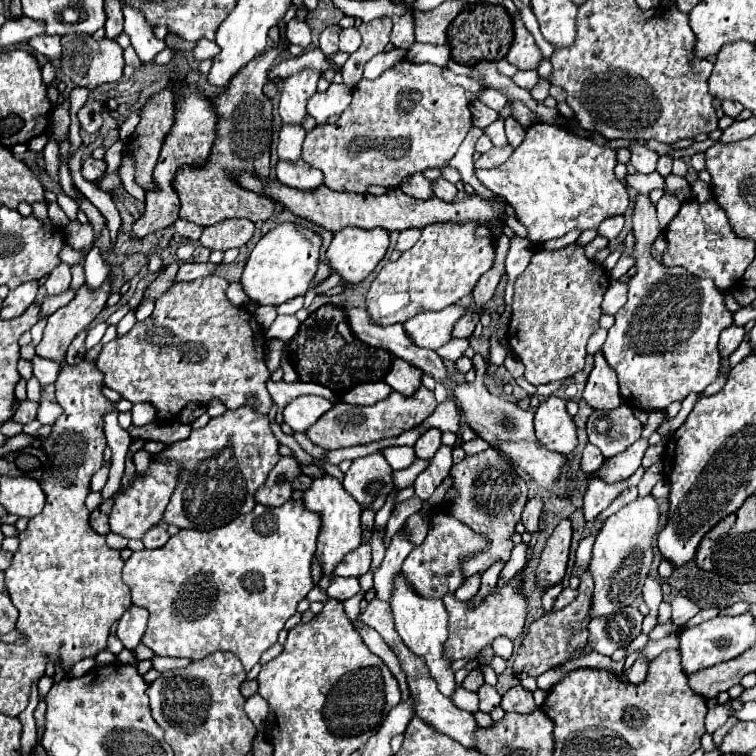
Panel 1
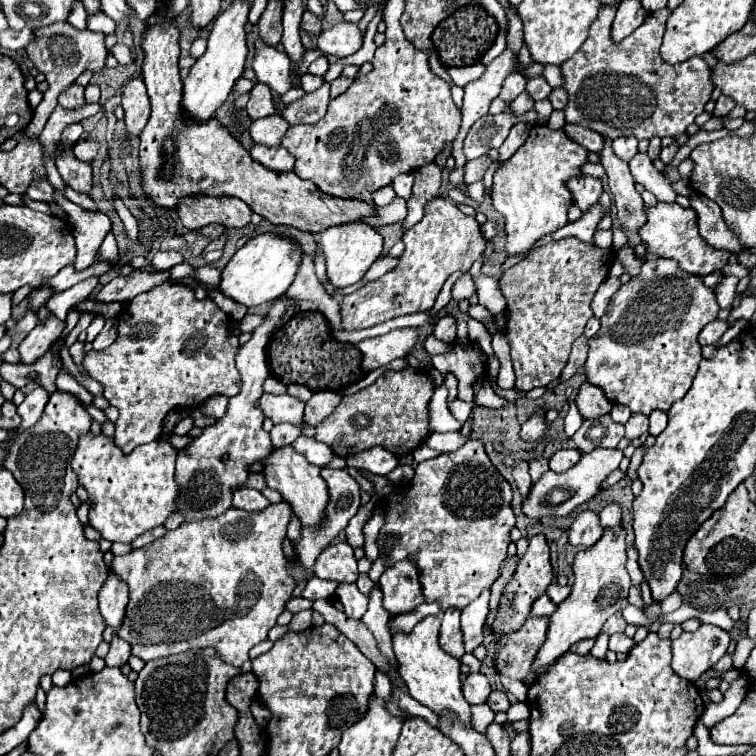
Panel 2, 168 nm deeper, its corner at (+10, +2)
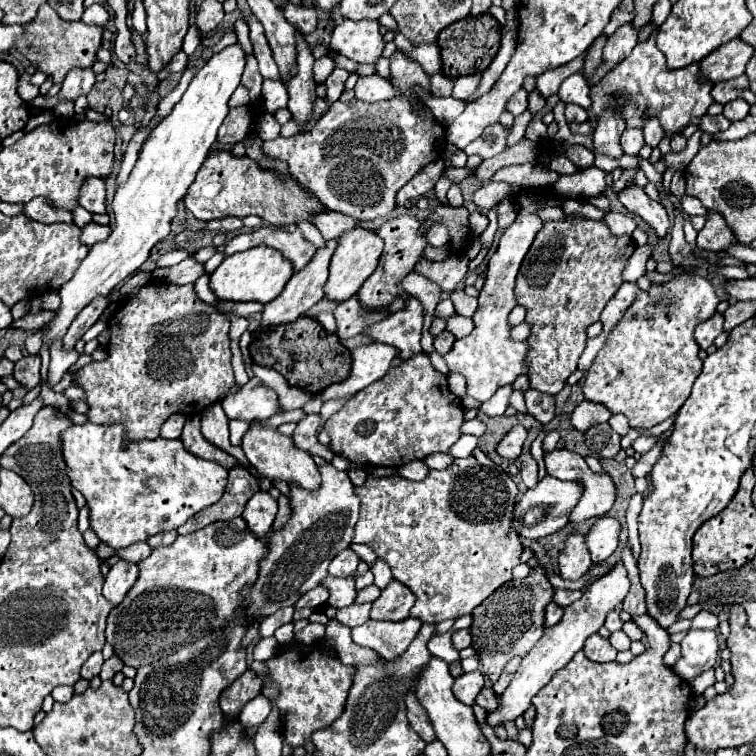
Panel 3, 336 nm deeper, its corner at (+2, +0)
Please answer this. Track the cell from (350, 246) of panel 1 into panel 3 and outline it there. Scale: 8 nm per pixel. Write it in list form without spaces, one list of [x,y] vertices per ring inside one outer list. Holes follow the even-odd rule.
[[[354,228],[354,230],[344,232],[340,236],[340,244],[330,260],[330,274],[328,274],[328,280],[324,284],[326,298],[334,300],[334,302],[344,302],[344,300],[356,296],[358,290],[362,288],[362,284],[366,282],[366,278],[376,270],[382,248],[384,248],[384,242],[370,230]]]

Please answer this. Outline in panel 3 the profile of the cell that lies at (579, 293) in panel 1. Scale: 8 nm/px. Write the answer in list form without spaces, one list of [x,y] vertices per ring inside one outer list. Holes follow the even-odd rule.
[[[584,216],[548,220],[536,232],[514,290],[518,304],[526,308],[526,322],[532,324],[528,338],[530,388],[554,396],[566,386],[566,378],[576,370],[586,346],[586,328],[598,322],[600,312],[618,292],[622,270],[634,248],[636,244],[628,234],[616,236],[604,220]]]

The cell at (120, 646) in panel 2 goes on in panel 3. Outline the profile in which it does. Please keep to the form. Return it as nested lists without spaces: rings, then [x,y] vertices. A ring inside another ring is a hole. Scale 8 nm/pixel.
[[[112,656],[112,658],[108,658],[108,660],[104,662],[102,672],[100,672],[100,678],[102,678],[102,680],[112,680],[112,676],[114,676],[116,672],[120,672],[122,668],[124,668],[122,660],[120,660],[118,656]]]

